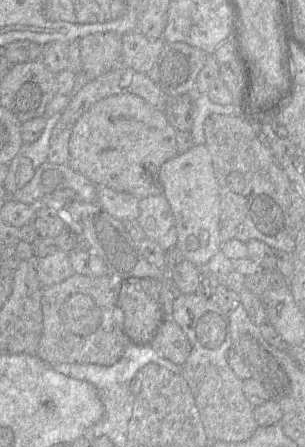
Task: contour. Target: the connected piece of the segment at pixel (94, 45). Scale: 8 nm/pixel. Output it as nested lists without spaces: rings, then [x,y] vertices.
[[[100,32],[87,35],[79,40],[81,71],[89,80],[122,66],[122,36],[115,32]]]

